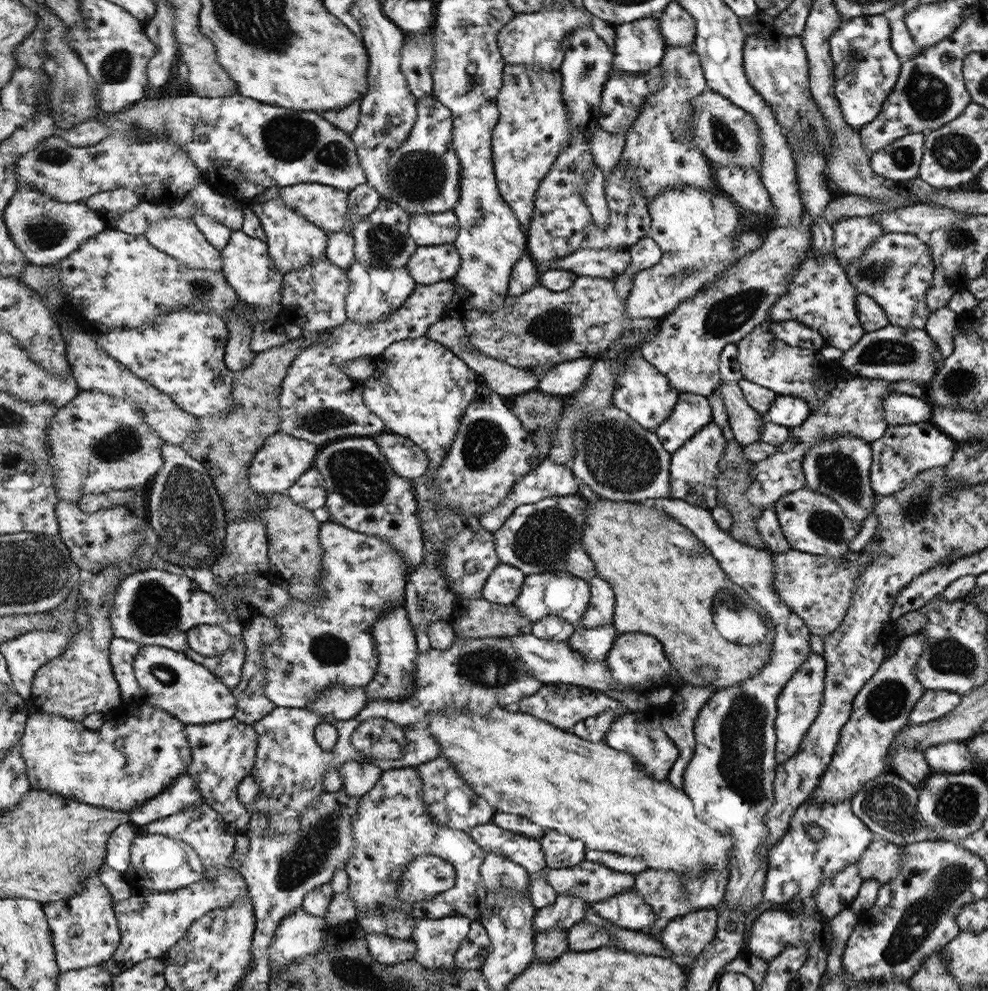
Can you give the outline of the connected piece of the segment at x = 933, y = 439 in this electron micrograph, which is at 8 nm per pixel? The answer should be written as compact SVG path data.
M931 421L911 425L889 425L884 436L870 443L873 466L870 471L871 486L879 498L896 494L925 470L946 466L953 460L958 443Z

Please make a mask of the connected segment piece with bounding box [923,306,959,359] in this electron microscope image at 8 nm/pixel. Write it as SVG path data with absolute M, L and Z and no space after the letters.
M947 306L935 310L928 316L928 324L923 328L928 331L931 338L939 345L941 354L948 358L954 350L954 330L958 323L958 314Z

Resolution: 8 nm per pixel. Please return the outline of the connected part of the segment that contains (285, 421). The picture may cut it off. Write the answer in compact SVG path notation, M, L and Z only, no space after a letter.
M446 279L431 285L417 285L413 294L405 301L405 304L398 310L387 316L385 320L371 322L371 324L358 324L348 320L346 324L339 328L331 328L320 332L321 336L317 342L311 344L308 349L304 348L302 352L294 359L294 362L288 367L286 376L282 382L281 394L278 395L279 410L278 416L280 422L278 433L294 435L315 445L330 442L330 440L349 439L354 437L371 437L384 432L384 422L374 411L371 411L364 401L363 383L350 378L344 371L343 366L349 361L362 356L377 357L382 354L390 344L399 340L409 338L424 337L432 324L444 318L448 303L454 296L453 279Z

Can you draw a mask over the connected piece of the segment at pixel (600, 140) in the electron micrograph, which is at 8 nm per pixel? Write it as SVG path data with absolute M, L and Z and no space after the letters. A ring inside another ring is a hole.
M599 127L592 136L592 157L602 169L604 177L608 178L610 171L621 161L624 146L626 146L626 133L610 134Z

